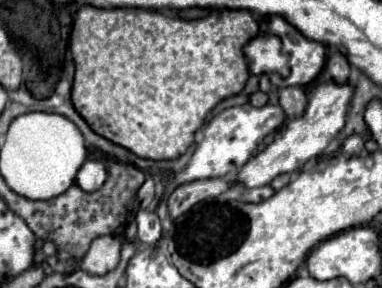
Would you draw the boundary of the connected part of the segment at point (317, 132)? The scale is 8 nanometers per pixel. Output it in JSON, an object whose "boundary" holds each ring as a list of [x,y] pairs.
{"boundary":[[[334,81],[328,83],[318,83],[312,91],[312,97],[308,101],[306,113],[300,119],[288,119],[278,135],[274,137],[274,141],[260,151],[258,155],[254,155],[234,177],[234,185],[242,187],[242,189],[252,189],[252,187],[262,187],[262,185],[270,185],[270,181],[274,177],[278,177],[280,173],[294,173],[298,171],[308,159],[322,155],[322,151],[328,147],[328,143],[340,133],[340,129],[344,127],[346,121],[346,111],[348,111],[348,103],[352,97],[352,87],[348,83],[338,85]]]}

